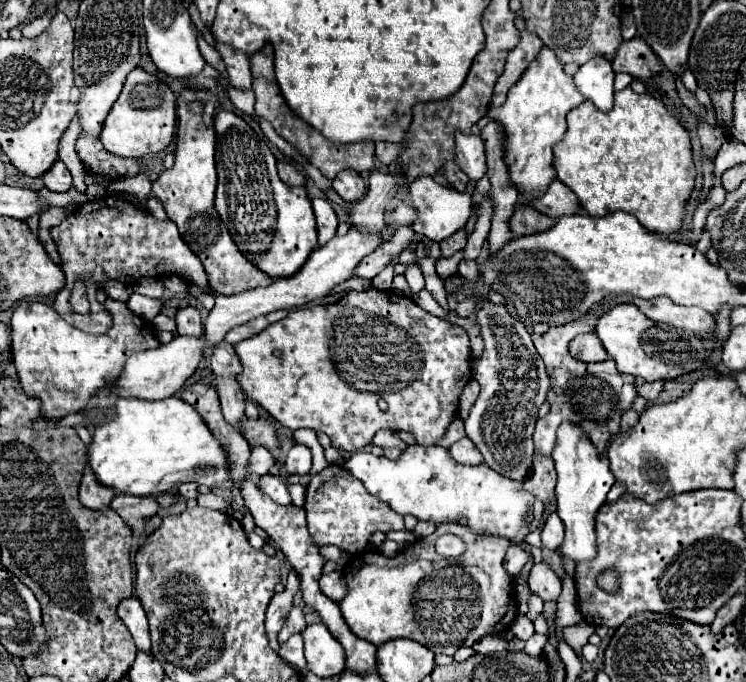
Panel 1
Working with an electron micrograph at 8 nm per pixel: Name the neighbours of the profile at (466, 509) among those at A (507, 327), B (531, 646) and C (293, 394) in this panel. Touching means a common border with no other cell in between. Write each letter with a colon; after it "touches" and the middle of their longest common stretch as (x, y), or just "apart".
A: touches (500, 473)
B: apart
C: touches (425, 446)

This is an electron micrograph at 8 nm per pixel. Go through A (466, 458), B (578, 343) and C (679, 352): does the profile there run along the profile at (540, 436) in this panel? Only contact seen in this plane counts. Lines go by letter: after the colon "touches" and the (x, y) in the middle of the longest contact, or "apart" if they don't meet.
A: apart
B: touches (582, 360)
C: touches (619, 370)

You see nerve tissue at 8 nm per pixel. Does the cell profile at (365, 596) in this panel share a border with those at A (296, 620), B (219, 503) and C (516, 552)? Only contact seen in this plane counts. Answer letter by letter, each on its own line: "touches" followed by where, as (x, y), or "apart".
A: apart
B: apart
C: touches (503, 562)

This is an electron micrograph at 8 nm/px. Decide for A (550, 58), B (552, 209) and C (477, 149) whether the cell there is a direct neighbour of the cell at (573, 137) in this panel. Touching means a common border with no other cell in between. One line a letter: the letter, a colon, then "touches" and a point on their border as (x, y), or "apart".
A: touches (562, 137)
B: touches (570, 190)
C: apart

